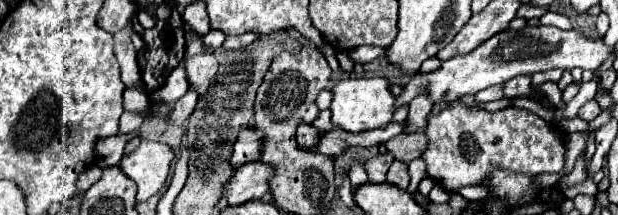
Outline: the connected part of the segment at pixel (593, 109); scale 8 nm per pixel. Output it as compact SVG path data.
M589 100L589 102L585 102L583 106L581 106L581 110L579 110L579 118L581 120L587 120L587 122L591 122L593 118L597 118L601 114L601 108L599 108L599 104L597 104L597 100Z

